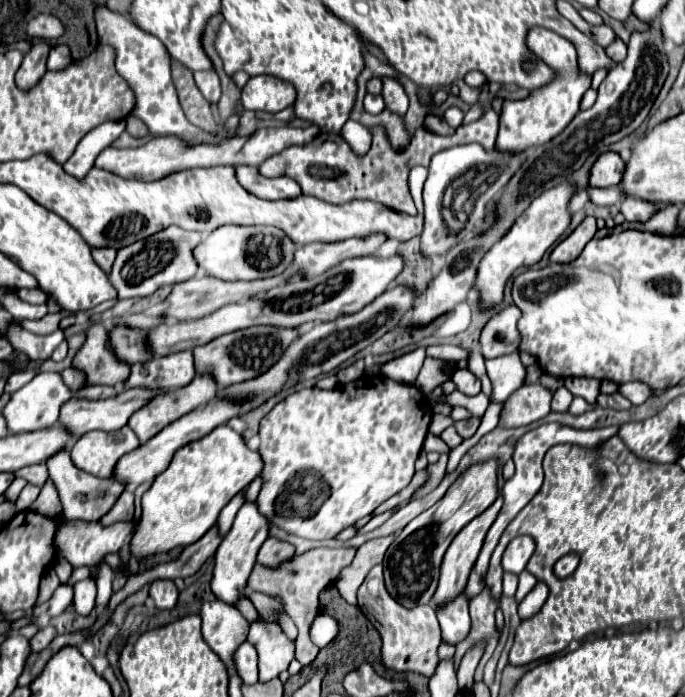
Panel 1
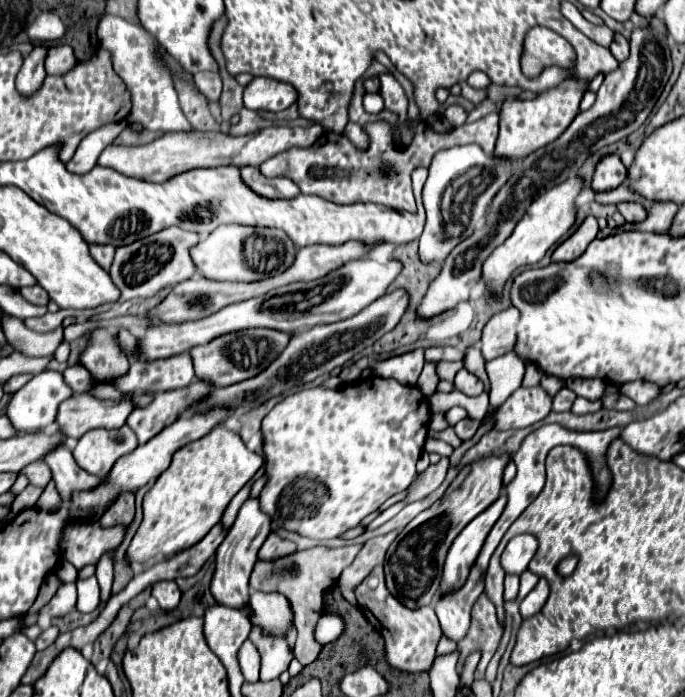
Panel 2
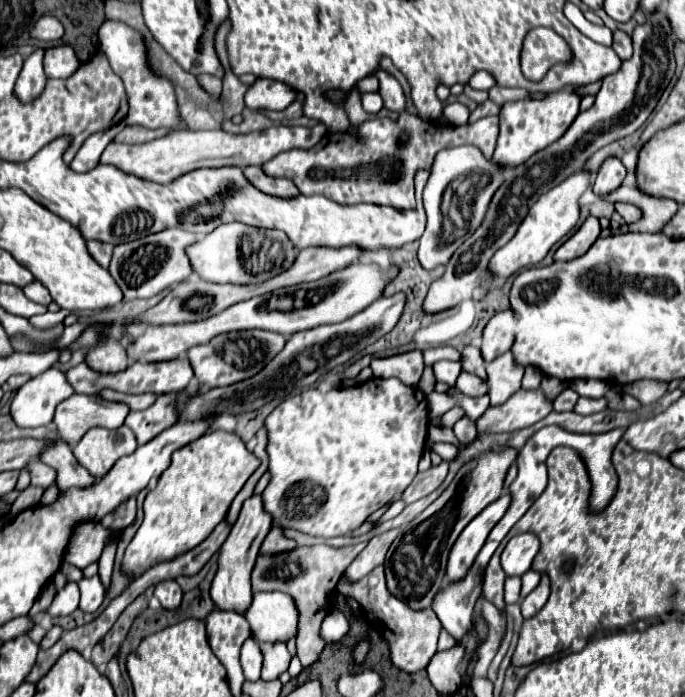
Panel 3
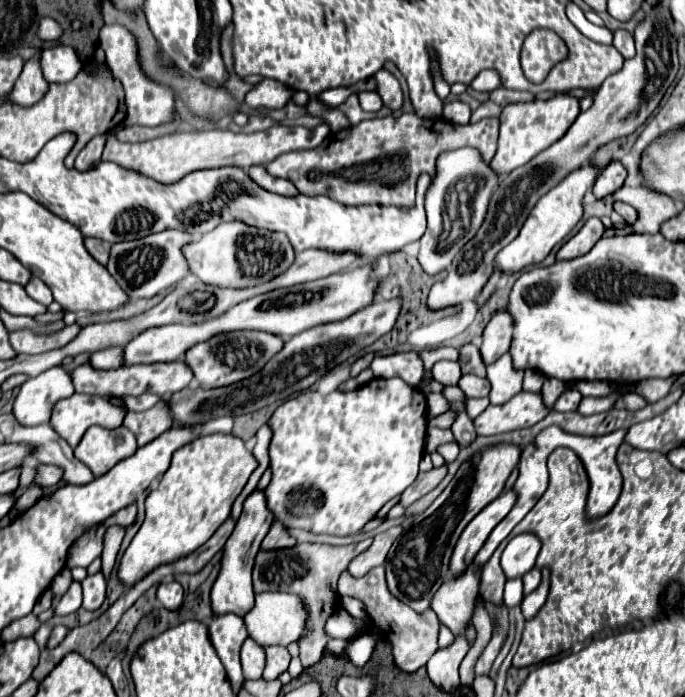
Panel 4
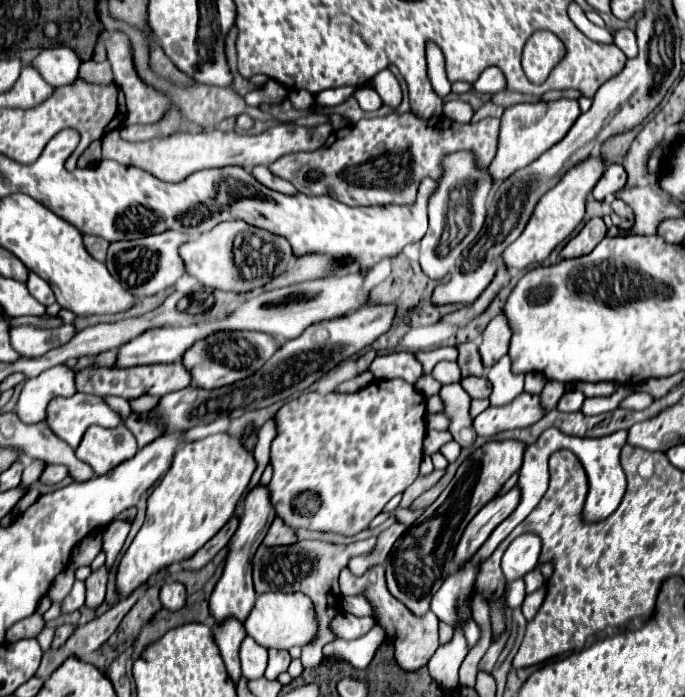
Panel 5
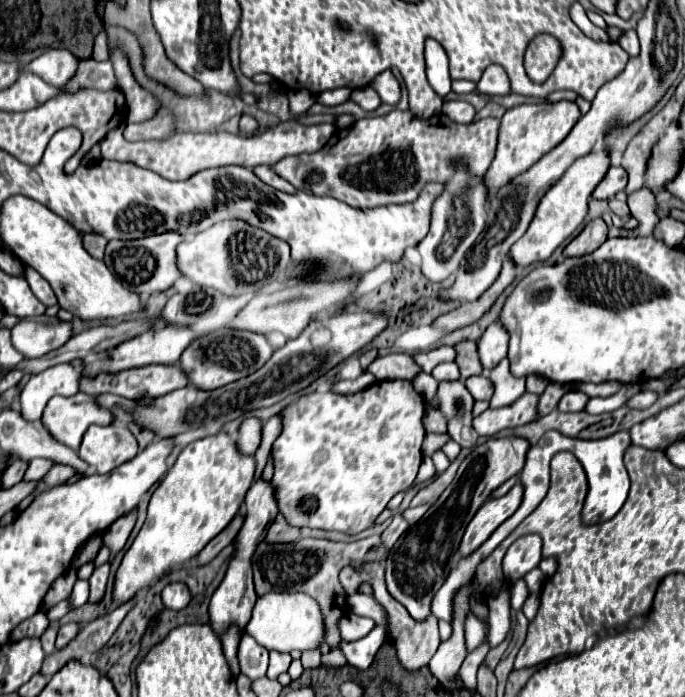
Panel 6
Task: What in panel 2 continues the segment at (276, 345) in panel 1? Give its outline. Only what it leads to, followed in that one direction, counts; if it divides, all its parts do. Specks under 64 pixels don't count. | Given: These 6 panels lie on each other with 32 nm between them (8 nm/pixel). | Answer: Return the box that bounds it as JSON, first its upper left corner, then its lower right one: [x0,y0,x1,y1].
[190,328,294,388]

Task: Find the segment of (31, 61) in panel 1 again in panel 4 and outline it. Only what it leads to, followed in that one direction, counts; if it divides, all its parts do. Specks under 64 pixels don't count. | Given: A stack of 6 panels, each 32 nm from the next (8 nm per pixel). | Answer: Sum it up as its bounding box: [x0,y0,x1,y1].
[10,52,48,106]

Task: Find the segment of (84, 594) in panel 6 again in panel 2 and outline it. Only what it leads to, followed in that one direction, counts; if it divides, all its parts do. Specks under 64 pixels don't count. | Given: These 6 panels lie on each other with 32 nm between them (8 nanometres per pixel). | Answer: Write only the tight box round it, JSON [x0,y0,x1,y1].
[38,584,76,618]

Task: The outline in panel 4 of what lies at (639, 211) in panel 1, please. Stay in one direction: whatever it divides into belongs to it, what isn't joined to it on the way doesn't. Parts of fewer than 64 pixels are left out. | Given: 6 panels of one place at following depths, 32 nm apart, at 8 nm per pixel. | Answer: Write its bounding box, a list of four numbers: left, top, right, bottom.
[614,202,638,224]

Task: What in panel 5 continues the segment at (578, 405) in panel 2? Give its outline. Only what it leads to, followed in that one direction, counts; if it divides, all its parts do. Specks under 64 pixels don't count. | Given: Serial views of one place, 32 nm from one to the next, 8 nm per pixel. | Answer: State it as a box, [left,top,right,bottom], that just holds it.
[580,386,634,414]

